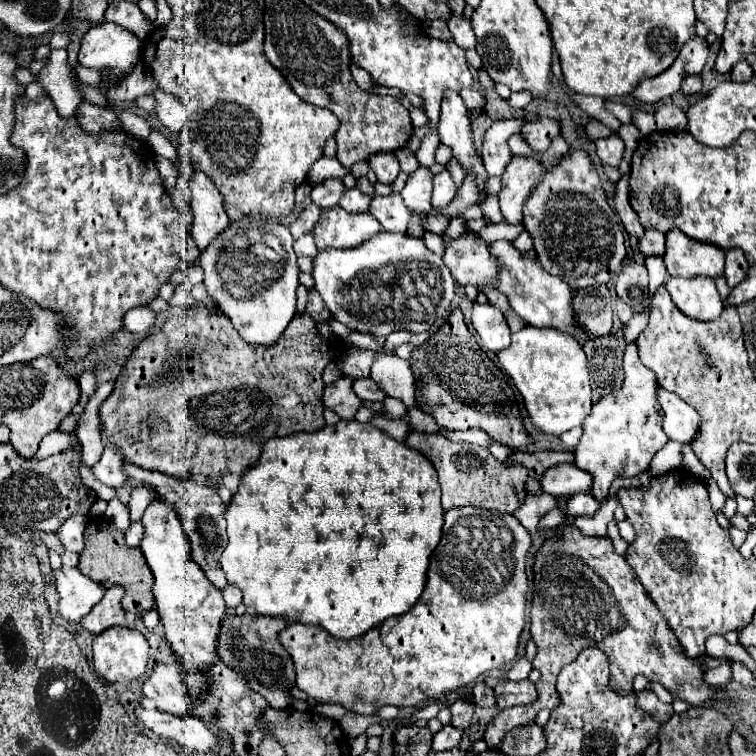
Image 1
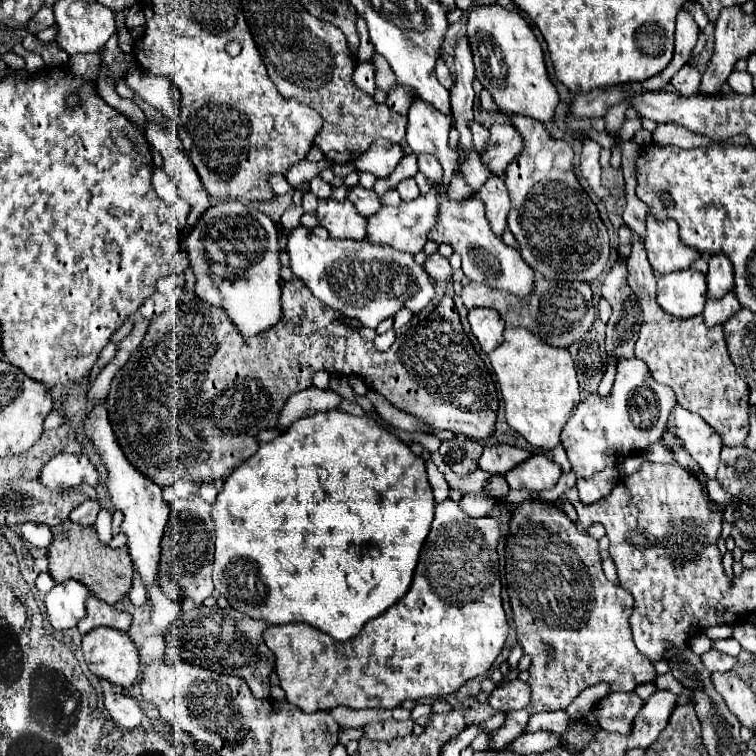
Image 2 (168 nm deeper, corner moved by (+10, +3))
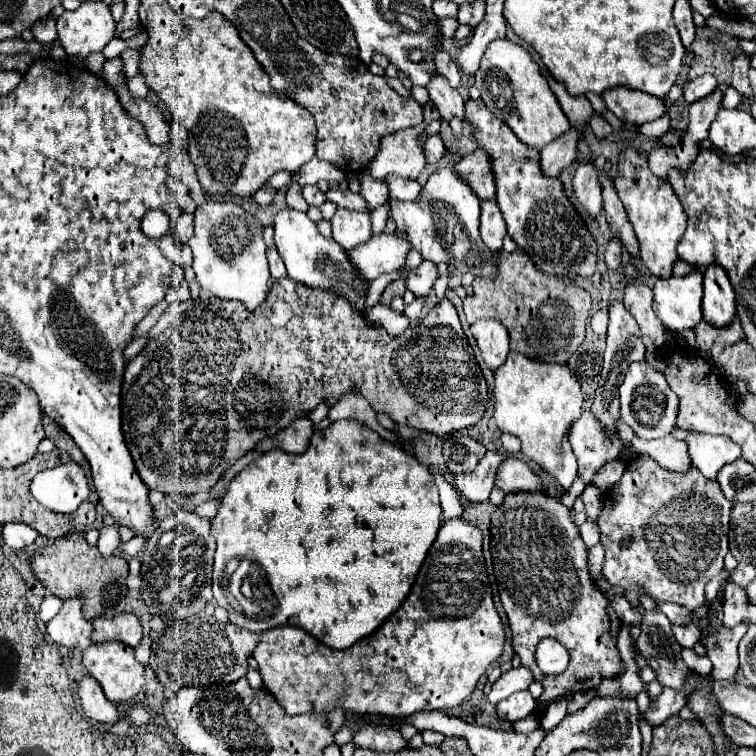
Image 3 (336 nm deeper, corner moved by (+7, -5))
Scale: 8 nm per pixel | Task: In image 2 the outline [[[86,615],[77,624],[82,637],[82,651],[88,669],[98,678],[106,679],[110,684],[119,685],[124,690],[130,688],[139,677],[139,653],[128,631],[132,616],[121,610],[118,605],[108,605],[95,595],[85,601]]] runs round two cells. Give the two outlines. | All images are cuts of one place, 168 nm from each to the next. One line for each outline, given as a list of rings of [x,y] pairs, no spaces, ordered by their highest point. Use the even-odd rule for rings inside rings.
[[[90,595],[85,601],[86,615],[77,624],[81,635],[97,627],[111,627],[128,632],[132,624],[132,616],[121,610],[118,605],[108,605],[95,595]]]
[[[97,627],[83,635],[82,651],[88,669],[98,678],[106,679],[110,684],[119,685],[124,690],[130,688],[139,677],[139,653],[136,645],[126,631],[111,627]]]

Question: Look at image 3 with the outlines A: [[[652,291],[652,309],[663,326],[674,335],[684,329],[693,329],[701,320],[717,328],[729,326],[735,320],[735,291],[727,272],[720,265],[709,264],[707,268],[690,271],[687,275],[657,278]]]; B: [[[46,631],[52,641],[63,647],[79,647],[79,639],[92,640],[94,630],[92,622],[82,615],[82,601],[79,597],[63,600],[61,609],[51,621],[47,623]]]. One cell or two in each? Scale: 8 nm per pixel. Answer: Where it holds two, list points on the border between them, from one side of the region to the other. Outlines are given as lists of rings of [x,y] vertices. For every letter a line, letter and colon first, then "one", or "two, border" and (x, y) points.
A: two, border (702, 269), (702, 297), (700, 300), (702, 319)
B: one

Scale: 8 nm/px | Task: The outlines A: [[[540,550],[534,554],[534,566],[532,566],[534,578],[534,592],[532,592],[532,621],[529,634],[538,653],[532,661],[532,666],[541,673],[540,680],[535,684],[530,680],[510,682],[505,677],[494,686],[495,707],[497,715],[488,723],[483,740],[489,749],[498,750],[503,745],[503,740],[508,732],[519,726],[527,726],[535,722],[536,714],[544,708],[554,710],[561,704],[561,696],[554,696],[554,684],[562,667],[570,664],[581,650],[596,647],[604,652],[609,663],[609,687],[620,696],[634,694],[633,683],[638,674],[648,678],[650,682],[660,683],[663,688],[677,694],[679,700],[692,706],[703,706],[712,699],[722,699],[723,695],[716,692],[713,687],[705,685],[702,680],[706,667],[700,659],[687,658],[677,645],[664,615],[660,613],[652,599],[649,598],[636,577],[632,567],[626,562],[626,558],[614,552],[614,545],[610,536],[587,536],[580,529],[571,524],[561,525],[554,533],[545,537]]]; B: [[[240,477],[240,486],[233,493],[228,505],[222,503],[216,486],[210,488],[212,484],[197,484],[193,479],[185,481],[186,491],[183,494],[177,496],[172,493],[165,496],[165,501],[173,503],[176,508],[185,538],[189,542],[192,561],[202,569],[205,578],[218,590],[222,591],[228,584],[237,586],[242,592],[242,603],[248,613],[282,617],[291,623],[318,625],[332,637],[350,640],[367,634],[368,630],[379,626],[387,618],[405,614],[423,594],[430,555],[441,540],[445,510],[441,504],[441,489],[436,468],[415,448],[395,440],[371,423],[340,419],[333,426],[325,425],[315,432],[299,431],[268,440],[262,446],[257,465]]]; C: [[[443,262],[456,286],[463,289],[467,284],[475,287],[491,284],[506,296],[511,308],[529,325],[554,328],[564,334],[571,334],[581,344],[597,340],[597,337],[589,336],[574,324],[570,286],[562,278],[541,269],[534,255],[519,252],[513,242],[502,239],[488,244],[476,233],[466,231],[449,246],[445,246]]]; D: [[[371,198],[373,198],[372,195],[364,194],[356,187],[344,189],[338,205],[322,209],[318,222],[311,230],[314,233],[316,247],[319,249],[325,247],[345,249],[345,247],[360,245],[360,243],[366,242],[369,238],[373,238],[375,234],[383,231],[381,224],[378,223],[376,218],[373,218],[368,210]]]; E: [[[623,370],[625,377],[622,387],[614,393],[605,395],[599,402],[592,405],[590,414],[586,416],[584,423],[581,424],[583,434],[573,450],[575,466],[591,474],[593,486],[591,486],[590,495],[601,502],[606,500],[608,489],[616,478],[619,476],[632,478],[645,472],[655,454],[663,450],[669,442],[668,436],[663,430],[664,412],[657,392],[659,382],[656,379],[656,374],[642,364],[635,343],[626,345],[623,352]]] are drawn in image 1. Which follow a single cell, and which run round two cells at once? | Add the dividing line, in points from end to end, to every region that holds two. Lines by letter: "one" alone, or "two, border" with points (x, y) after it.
A: two, border (535, 684), (537, 698), (530, 704), (508, 707), (498, 711)
B: two, border (227, 505), (223, 513), (226, 523), (227, 542), (218, 561), (229, 583)
C: two, border (489, 244), (487, 246), (488, 252), (497, 261), (495, 276), (491, 283)
D: two, border (338, 205), (351, 212), (368, 211)
E: one

